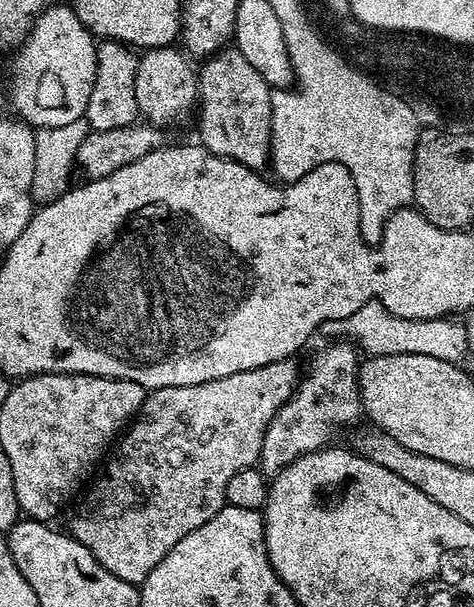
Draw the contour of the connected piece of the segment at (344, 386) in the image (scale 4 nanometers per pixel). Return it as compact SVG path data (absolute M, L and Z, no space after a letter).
M335 339L332 342L332 345L316 351L315 358L308 363L307 369L305 365L305 375L300 376L299 384L296 385L291 398L279 408L270 423L267 424L257 462L258 468L263 468L267 475L278 473L280 469L284 469L297 458L304 457L306 453L315 453L318 449L328 448L334 442L331 440L334 439L337 429L343 429L346 425L353 424L358 417L364 416L363 405L359 401L359 382L357 380L361 364L360 354L356 346L346 340Z

